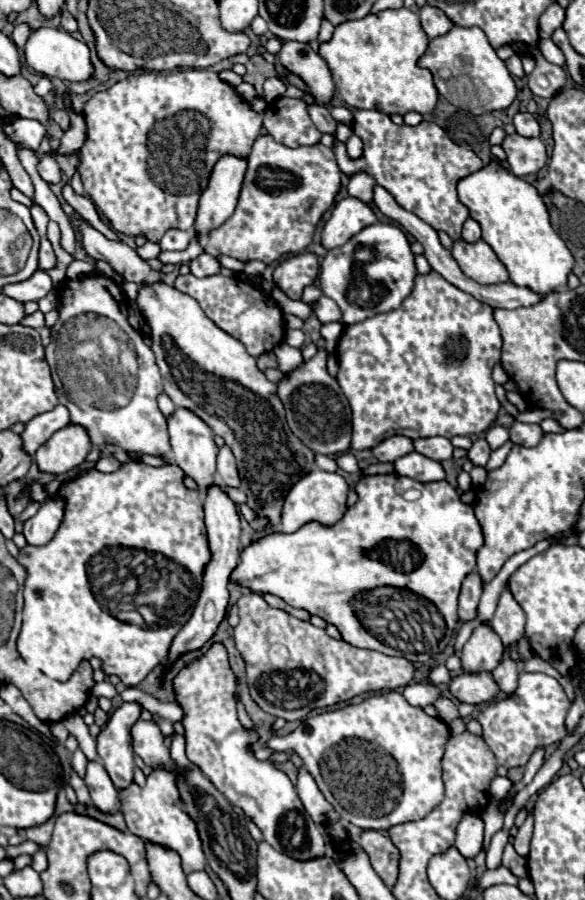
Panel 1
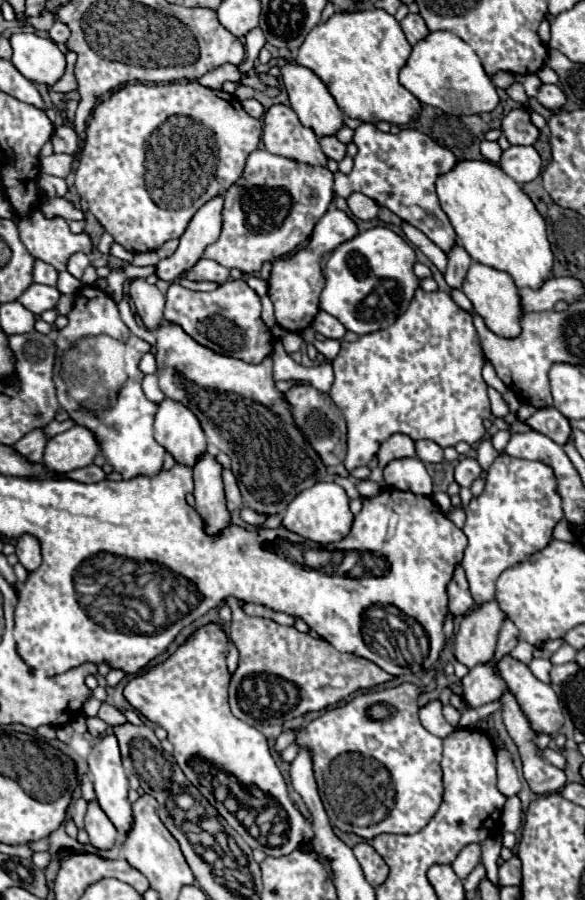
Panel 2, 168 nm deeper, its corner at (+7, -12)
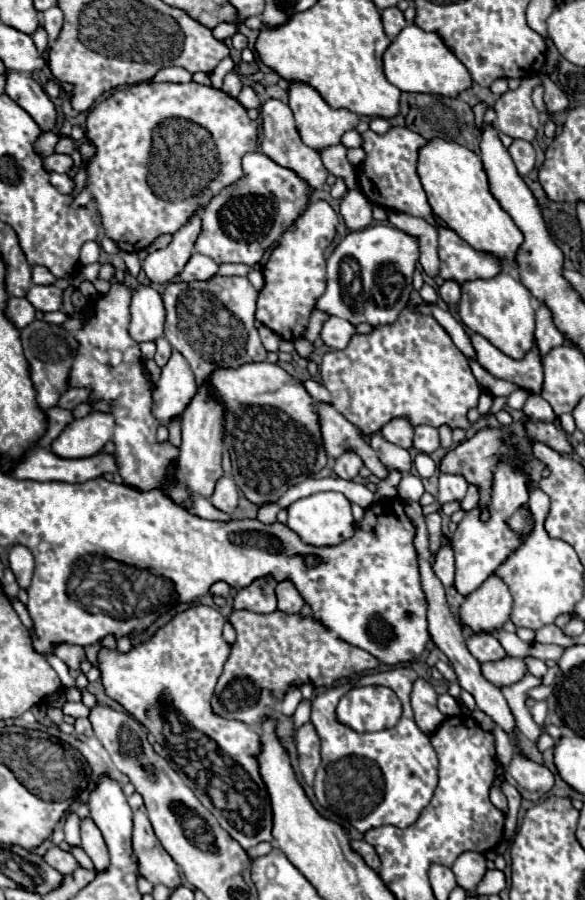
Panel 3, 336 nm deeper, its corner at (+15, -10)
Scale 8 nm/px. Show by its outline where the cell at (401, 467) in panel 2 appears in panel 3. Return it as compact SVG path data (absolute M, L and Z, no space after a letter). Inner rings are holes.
M375 433L371 435L371 447L373 451L377 453L379 461L385 465L385 469L389 471L399 471L399 473L409 473L411 467L413 467L413 459L409 455L409 451L393 445L393 443L387 443L381 433Z

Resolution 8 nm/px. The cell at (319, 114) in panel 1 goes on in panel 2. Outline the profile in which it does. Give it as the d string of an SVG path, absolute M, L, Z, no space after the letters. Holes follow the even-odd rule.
M321 137L319 145L325 151L325 155L337 163L347 155L347 147L337 137Z

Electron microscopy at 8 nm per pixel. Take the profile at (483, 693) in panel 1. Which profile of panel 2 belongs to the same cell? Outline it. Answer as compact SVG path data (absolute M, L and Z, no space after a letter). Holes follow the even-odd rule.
M491 663L475 665L461 679L461 683L463 683L463 697L469 703L469 707L481 707L495 699L501 699L501 695L507 691L505 679L495 673Z

